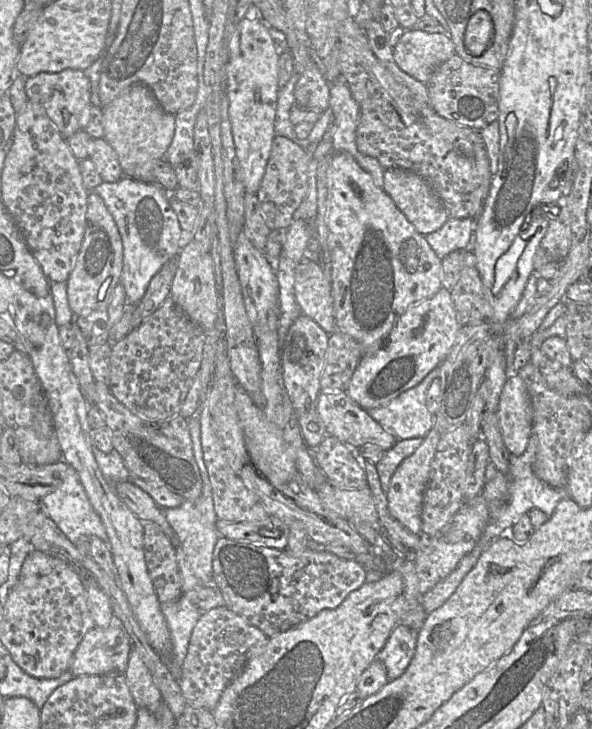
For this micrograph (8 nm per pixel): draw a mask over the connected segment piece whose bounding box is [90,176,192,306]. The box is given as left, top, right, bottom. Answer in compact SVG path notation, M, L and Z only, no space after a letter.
M124 176L117 182L103 182L90 192L102 199L119 231L123 246L120 283L127 305L135 306L144 297L153 276L166 263L176 259L181 248L191 241L192 233L182 231L166 192L159 185Z

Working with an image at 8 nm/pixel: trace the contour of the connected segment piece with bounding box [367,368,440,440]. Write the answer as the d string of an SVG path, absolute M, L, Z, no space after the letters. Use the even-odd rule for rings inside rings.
M437 368L432 370L419 385L403 392L387 405L368 409L367 412L386 432L392 434L398 440L410 438L423 439L434 427L435 414L427 406L427 391L435 380L440 381Z

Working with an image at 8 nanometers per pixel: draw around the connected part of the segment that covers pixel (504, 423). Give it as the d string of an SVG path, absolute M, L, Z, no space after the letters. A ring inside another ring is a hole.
M511 374L503 386L497 409L503 441L511 455L522 455L531 438L531 402L524 381Z

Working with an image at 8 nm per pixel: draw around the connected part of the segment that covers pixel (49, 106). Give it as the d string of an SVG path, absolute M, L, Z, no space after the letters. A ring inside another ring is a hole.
M65 69L58 73L41 72L26 78L25 92L28 101L41 105L59 133L66 139L80 131L81 112L91 104L91 84L81 70Z

